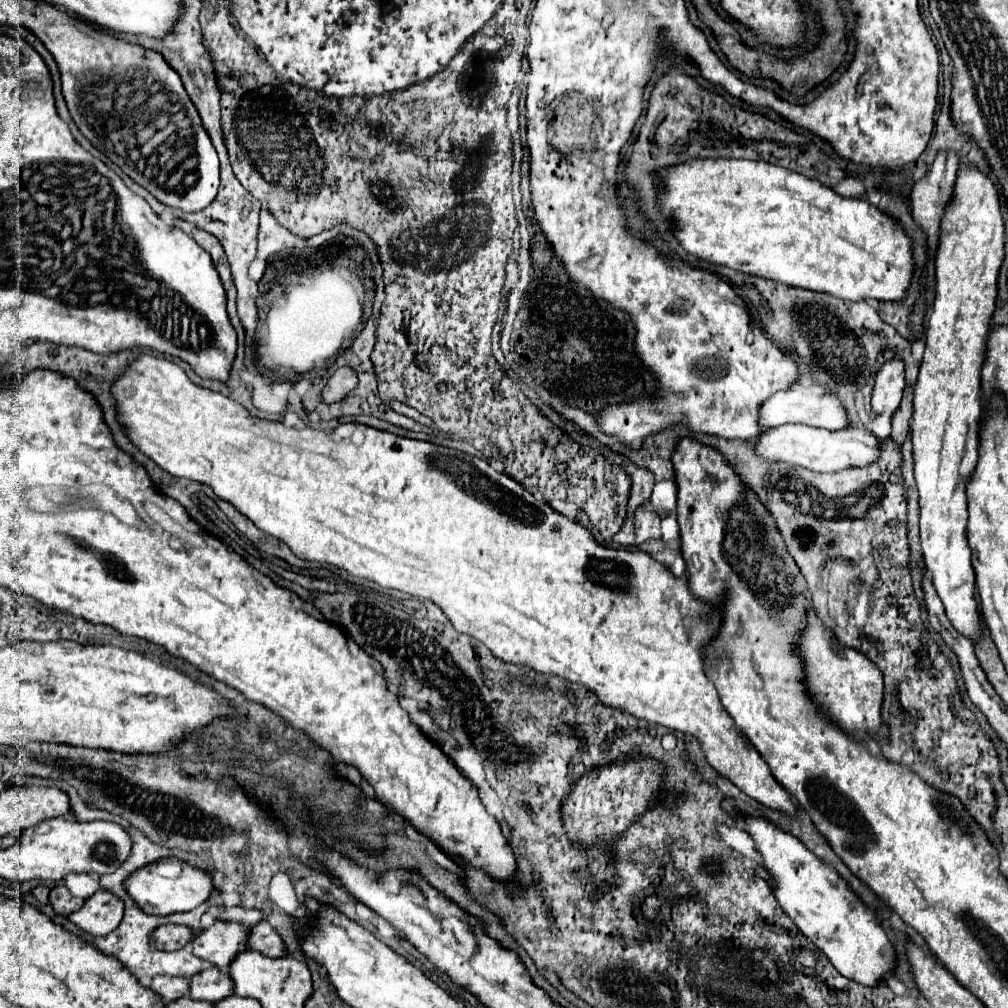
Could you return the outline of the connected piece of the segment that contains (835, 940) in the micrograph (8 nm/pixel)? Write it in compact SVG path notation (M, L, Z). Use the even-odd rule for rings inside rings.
M739 813L739 819L745 823L745 833L755 841L769 879L775 883L773 895L777 903L799 931L829 957L835 969L867 987L873 987L885 973L891 973L895 967L895 949L885 929L875 913L865 909L855 893L845 889L839 873L815 857L797 837L785 833L771 821L749 813Z

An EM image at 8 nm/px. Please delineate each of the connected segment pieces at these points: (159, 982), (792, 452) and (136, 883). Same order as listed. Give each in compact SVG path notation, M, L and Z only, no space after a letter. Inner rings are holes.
M157 975L153 977L149 989L153 989L153 993L157 993L163 1003L171 1003L179 997L185 997L189 991L189 981L185 977L169 977L169 975Z
M779 425L763 429L753 443L753 451L767 461L787 461L819 473L833 473L845 467L865 467L879 457L877 437L865 429L823 431L809 425Z
M167 857L133 871L125 879L125 889L141 911L149 915L171 915L171 913L191 911L199 907L211 895L213 881L211 881L211 873L189 865L181 859Z

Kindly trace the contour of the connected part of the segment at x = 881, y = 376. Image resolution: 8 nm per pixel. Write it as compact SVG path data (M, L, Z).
M889 361L885 363L877 377L873 387L873 411L877 415L881 413L895 413L901 403L901 393L905 389L905 377L903 377L903 363L901 361Z

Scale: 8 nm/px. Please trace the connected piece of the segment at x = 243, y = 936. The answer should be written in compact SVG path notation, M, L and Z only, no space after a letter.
M215 921L209 929L203 929L203 931L195 933L195 937L191 941L191 951L199 959L205 959L209 963L217 963L221 969L225 969L225 967L229 967L229 959L233 959L233 955L237 955L241 951L241 945L247 943L247 935L249 935L249 927L245 927L241 923Z

